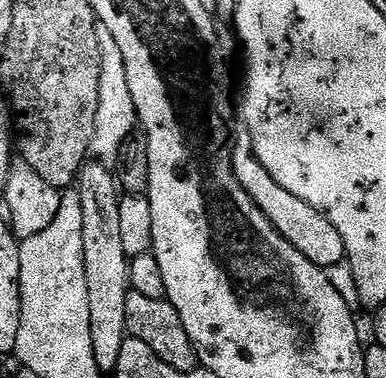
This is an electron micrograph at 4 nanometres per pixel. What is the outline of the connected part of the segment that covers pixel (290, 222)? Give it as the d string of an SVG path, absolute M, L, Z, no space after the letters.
M248 140L241 141L238 145L234 144L232 151L233 170L235 179L239 179L239 187L243 187L247 195L251 195L255 207L259 207L259 211L263 211L263 215L271 219L275 231L279 231L279 235L283 235L283 239L287 239L287 243L291 243L295 251L307 255L311 263L315 263L323 270L346 260L343 239L339 231L335 231L335 227L331 227L328 219L319 211L315 211L311 203L303 203L303 199L291 195L291 191L283 191L283 187L279 187L279 183L275 183L275 179L271 179L269 172L259 163L259 159L253 154L253 146Z

